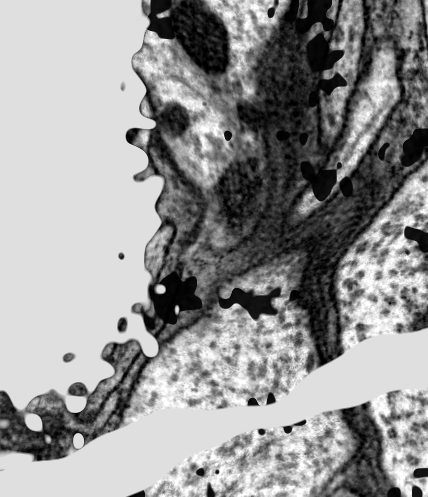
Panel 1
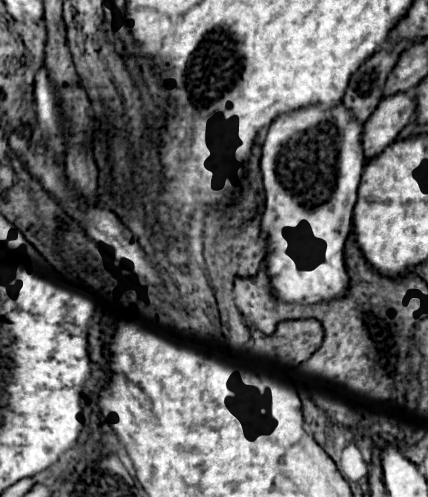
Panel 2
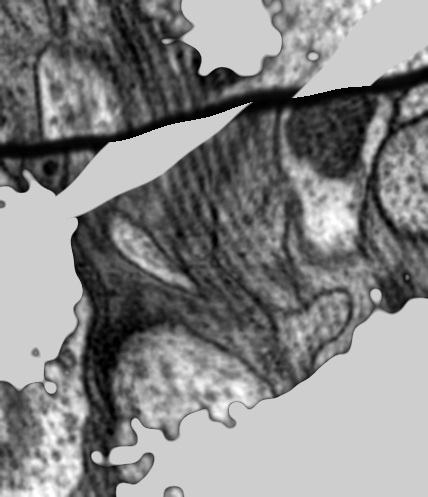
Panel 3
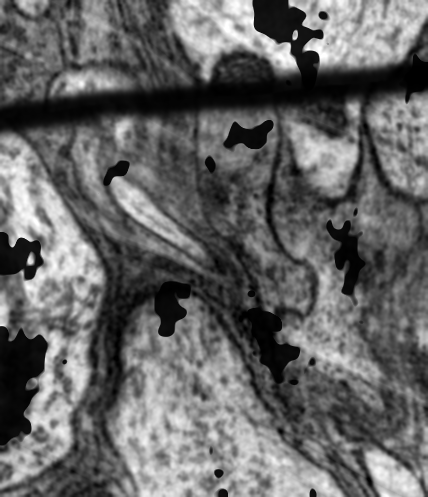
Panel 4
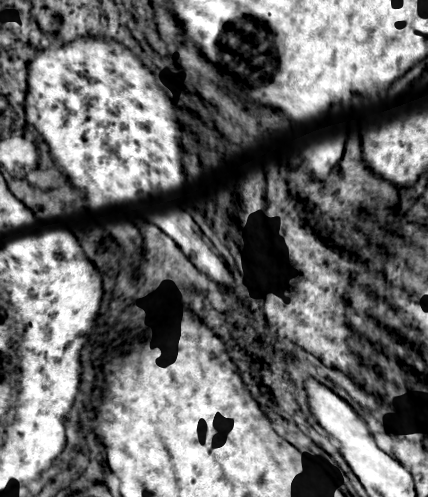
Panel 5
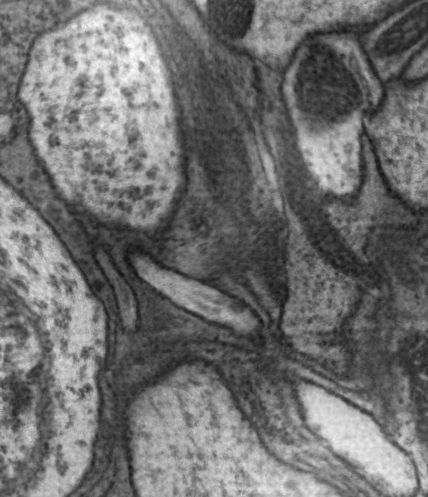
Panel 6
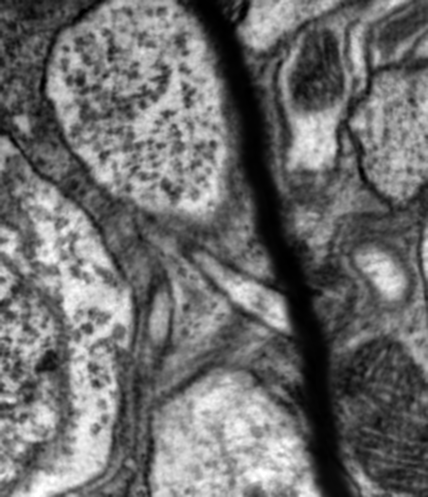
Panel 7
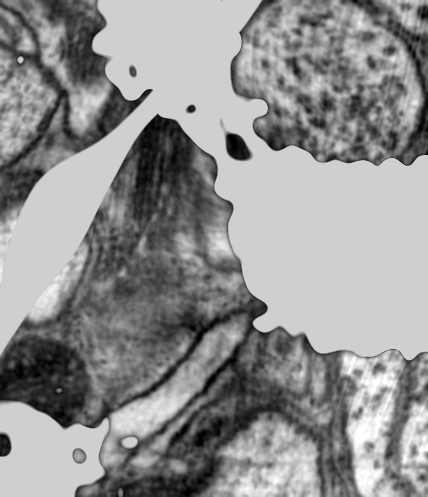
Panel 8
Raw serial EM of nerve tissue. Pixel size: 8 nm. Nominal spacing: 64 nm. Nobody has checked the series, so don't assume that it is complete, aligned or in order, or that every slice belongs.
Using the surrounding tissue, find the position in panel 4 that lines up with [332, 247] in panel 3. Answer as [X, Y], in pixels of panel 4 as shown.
[313, 214]

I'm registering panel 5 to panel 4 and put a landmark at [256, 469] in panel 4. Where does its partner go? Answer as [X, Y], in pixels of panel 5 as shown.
[248, 463]

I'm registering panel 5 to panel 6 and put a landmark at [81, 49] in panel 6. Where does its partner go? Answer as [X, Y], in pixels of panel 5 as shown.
[77, 69]

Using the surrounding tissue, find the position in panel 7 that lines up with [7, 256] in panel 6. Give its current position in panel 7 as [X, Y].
[34, 253]

